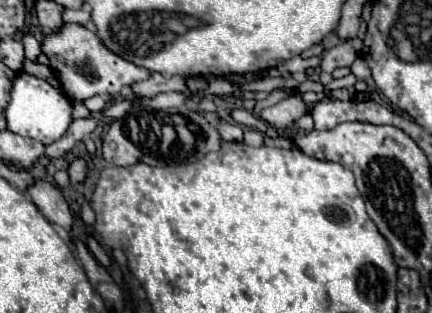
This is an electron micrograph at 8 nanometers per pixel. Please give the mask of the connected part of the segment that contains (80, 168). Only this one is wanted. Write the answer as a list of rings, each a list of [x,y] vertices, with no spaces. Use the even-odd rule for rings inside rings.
[[[74,158],[68,166],[68,176],[70,176],[70,184],[72,186],[78,186],[86,180],[86,174],[88,174],[88,164],[84,158]]]

